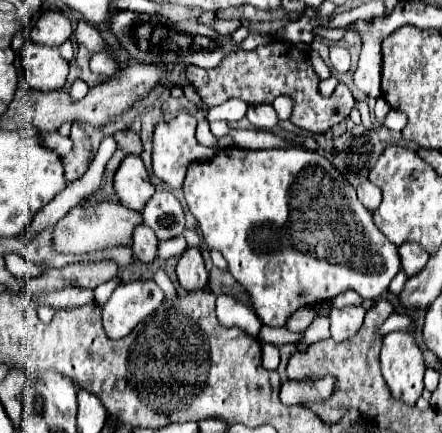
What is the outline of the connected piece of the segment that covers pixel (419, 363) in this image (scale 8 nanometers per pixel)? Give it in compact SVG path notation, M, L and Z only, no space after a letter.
M393 331L385 335L381 347L381 373L395 399L413 407L423 391L425 361L409 333Z

